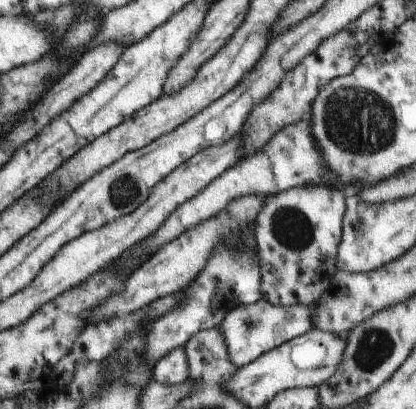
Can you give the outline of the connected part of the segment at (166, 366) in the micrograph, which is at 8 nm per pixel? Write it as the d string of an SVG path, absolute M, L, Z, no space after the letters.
M174 347L152 368L152 380L162 385L178 385L188 378L188 363L183 347Z

